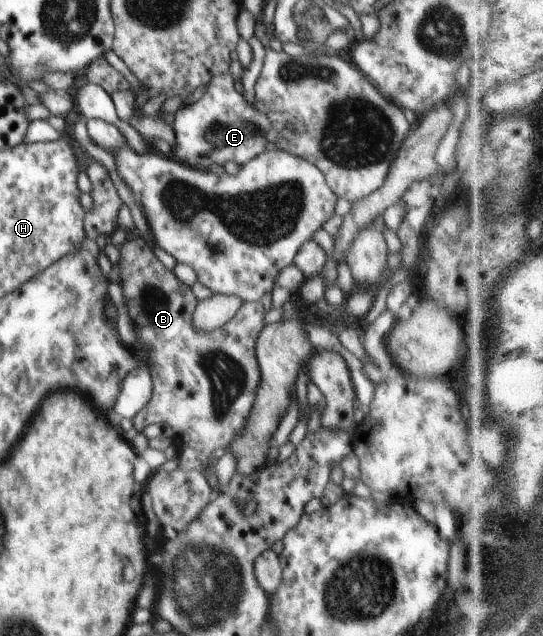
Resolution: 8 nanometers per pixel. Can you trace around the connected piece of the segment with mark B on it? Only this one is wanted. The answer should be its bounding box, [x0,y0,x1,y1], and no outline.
[117,238,268,483]

